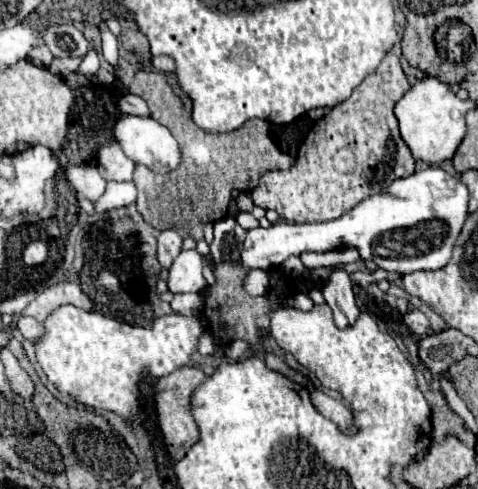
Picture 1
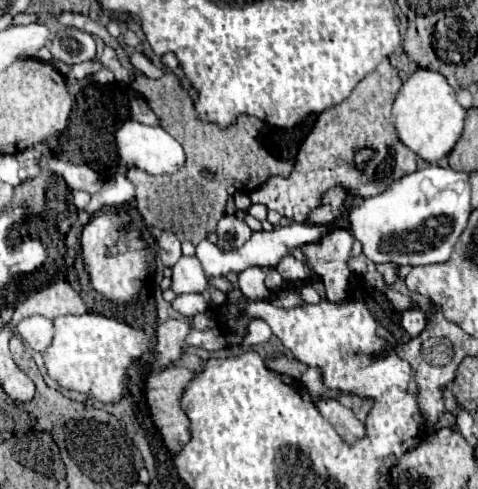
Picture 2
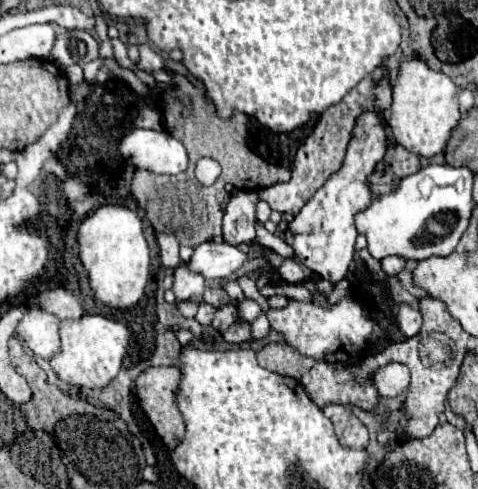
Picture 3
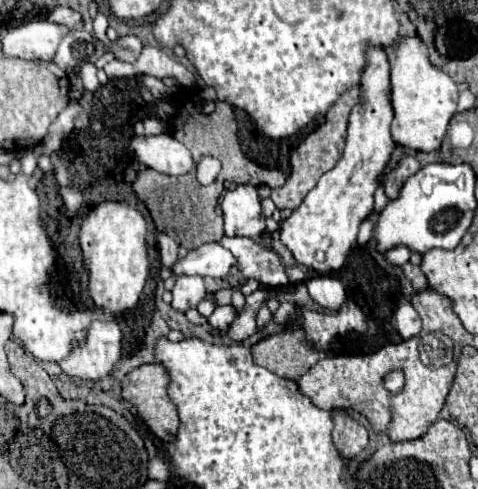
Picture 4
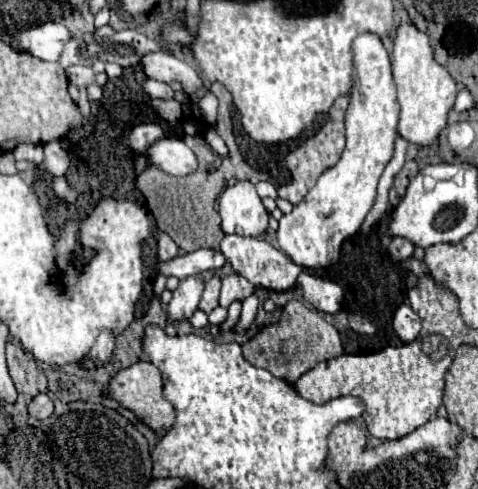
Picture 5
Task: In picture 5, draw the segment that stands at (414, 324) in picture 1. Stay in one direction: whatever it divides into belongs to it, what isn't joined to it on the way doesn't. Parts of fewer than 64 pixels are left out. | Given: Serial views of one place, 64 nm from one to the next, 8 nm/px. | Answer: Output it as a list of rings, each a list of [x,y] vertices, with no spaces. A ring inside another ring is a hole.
[[[402,304],[396,314],[394,314],[394,332],[398,334],[398,338],[402,342],[412,342],[418,338],[420,334],[420,328],[422,328],[422,320],[420,316],[408,306],[408,304]]]

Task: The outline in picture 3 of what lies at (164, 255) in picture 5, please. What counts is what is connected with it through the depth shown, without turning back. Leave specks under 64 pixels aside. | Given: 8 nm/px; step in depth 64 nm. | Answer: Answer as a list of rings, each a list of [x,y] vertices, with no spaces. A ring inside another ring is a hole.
[[[156,234],[158,246],[160,246],[160,260],[166,268],[176,268],[180,264],[180,254],[178,254],[178,240],[174,234]]]

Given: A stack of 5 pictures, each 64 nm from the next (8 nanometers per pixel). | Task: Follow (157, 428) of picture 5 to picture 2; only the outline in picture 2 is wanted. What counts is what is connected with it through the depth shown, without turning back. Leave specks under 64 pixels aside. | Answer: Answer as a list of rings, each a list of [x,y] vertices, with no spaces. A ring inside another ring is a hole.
[[[172,366],[172,368],[166,368],[162,372],[150,374],[150,378],[146,382],[146,398],[148,398],[148,404],[150,404],[154,424],[160,430],[164,444],[168,446],[168,450],[172,454],[178,454],[182,450],[182,446],[190,442],[190,436],[192,436],[190,420],[188,420],[186,412],[182,410],[182,396],[186,392],[186,386],[192,382],[192,378],[196,378],[196,374],[192,370]]]

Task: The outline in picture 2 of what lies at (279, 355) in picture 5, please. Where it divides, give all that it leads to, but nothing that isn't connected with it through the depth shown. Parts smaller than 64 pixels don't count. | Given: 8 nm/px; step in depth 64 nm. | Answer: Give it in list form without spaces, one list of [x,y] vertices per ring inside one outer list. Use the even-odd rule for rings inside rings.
[[[280,356],[280,358],[268,358],[268,360],[266,360],[266,366],[272,368],[274,372],[292,376],[292,378],[296,378],[296,380],[308,370],[306,364],[300,364],[298,360],[288,360],[288,358],[284,358],[284,356]]]

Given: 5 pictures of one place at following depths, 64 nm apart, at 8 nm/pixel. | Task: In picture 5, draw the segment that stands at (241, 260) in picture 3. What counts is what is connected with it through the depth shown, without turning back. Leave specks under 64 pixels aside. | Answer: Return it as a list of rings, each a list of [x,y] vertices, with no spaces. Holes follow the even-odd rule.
[[[200,248],[200,250],[188,252],[186,256],[176,256],[168,264],[160,262],[158,270],[160,270],[160,274],[166,274],[166,276],[188,278],[188,276],[198,276],[198,274],[208,272],[208,270],[218,270],[226,264],[228,264],[228,260],[222,254],[222,250]]]

